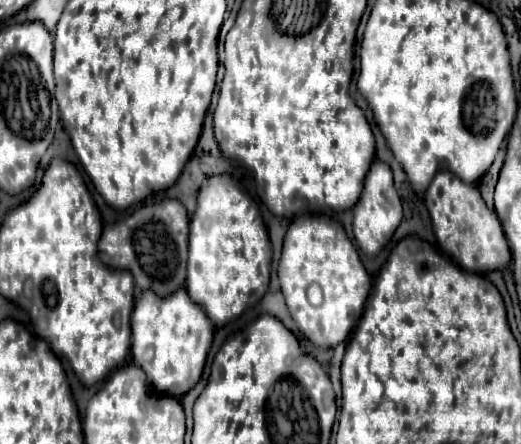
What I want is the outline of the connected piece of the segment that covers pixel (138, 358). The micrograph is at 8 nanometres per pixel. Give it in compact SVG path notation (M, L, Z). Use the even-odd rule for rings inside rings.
M177 289L177 293L171 293L169 297L157 297L157 293L141 293L135 301L135 309L131 315L131 353L133 359L143 371L147 373L147 381L161 393L167 393L171 397L183 397L201 377L203 365L213 341L213 325L201 309L197 309L197 303L189 301L189 295L185 289Z

